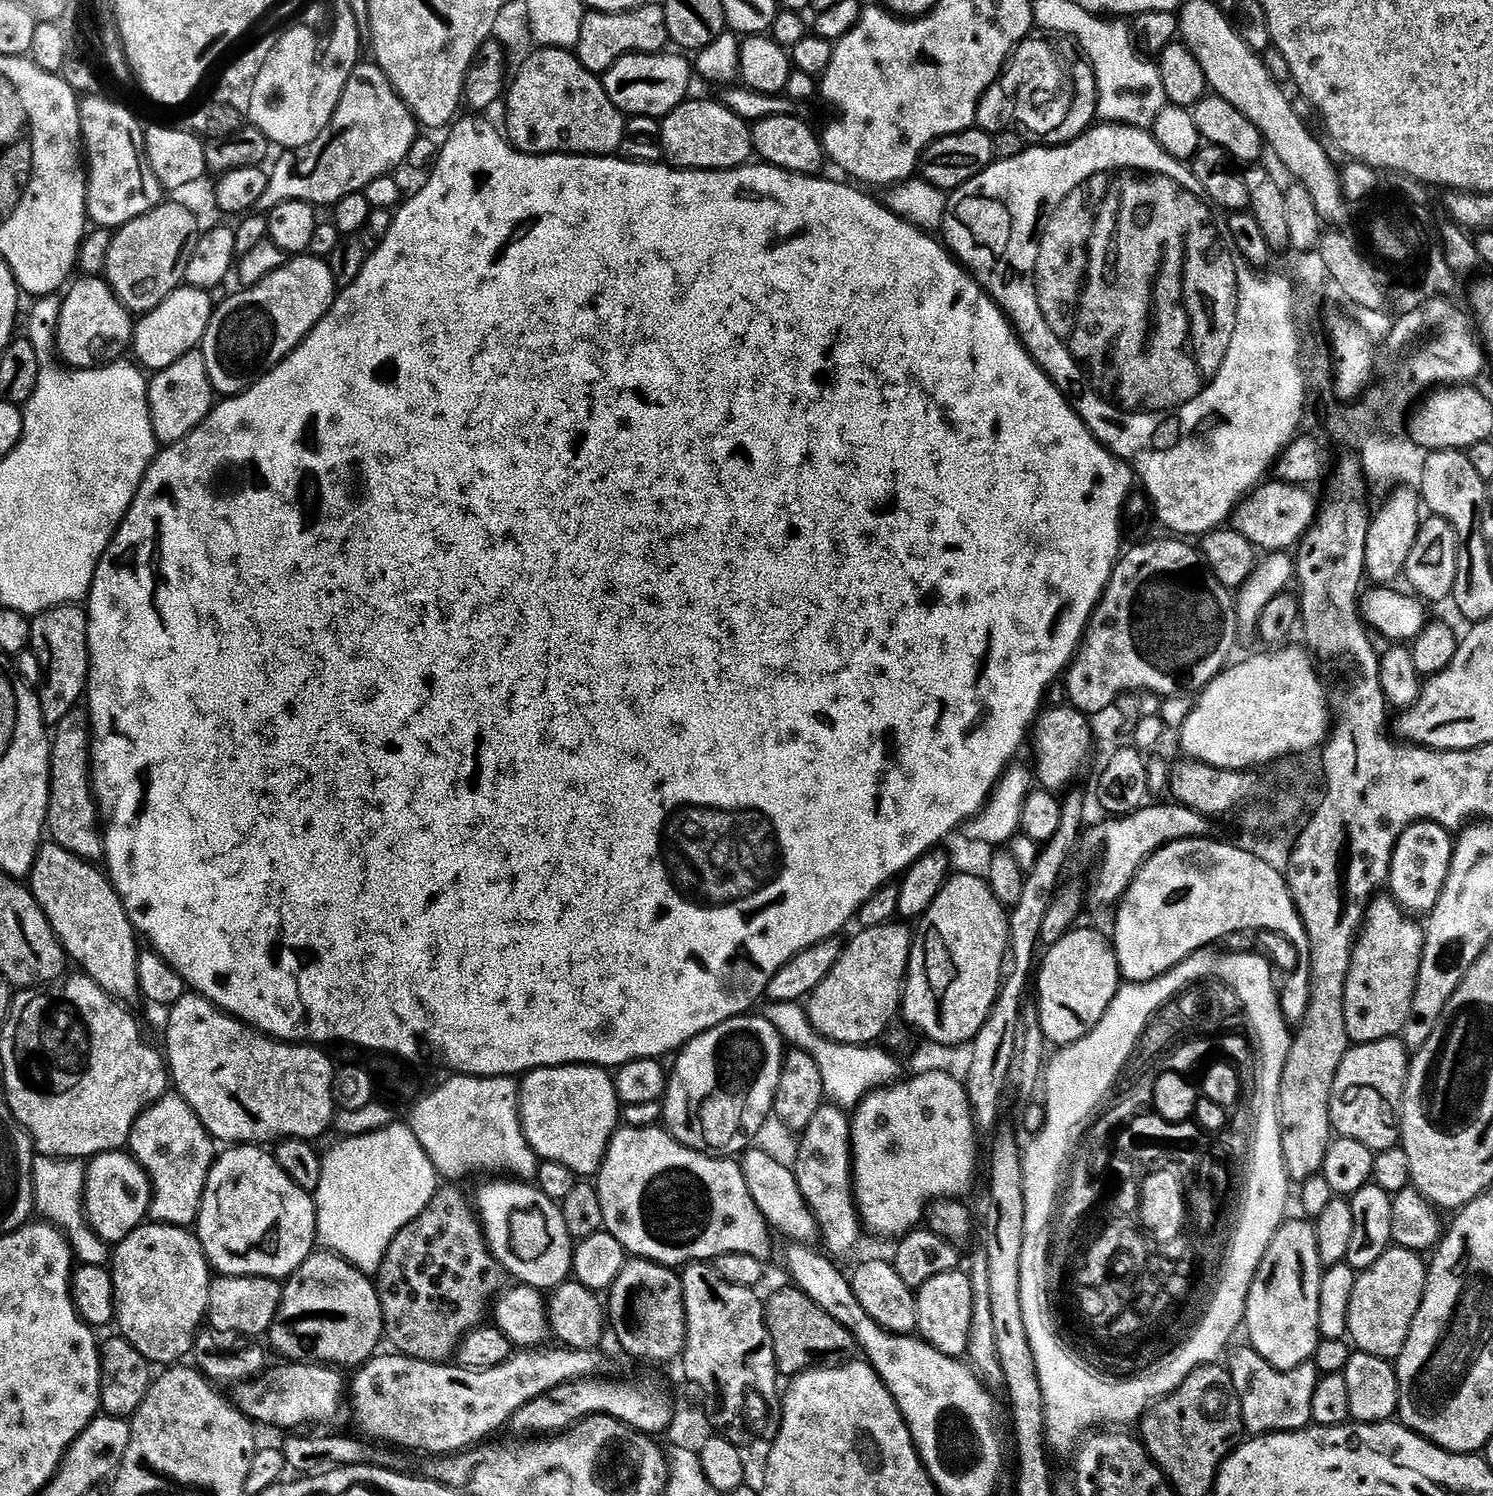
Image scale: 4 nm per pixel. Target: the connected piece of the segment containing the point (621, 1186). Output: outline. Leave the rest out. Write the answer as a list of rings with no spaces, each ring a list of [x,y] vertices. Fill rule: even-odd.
[[[621,1127],[612,1138],[612,1147],[605,1159],[603,1167],[598,1173],[598,1191],[600,1193],[600,1205],[604,1211],[603,1227],[612,1236],[618,1238],[618,1242],[624,1247],[629,1257],[641,1260],[650,1260],[656,1264],[669,1266],[687,1266],[697,1262],[715,1262],[722,1255],[753,1255],[763,1262],[770,1261],[772,1256],[772,1236],[770,1225],[764,1215],[758,1210],[754,1198],[748,1189],[748,1183],[744,1177],[744,1169],[735,1159],[721,1158],[716,1154],[697,1147],[691,1147],[683,1139],[675,1140],[664,1128],[627,1128]]]

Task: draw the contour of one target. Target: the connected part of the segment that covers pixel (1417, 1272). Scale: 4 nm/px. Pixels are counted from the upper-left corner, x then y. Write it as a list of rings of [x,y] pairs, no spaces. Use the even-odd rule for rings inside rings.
[[[1392,1246],[1372,1266],[1357,1275],[1348,1307],[1347,1339],[1353,1345],[1356,1343],[1355,1347],[1359,1351],[1371,1356],[1379,1356],[1385,1362],[1400,1355],[1400,1351],[1406,1346],[1410,1330],[1414,1326],[1414,1318],[1424,1301],[1424,1292],[1428,1288],[1429,1265],[1423,1258],[1425,1257],[1419,1251]]]

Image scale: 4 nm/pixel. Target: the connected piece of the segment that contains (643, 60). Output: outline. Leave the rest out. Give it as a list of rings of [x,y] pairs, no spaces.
[[[632,53],[620,58],[609,72],[603,73],[604,88],[620,112],[626,116],[646,116],[660,120],[686,102],[694,68],[685,55],[670,53]]]

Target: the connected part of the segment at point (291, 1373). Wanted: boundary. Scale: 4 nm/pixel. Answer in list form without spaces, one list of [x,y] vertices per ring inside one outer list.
[[[288,1362],[284,1364],[285,1368],[280,1368],[272,1376],[272,1381],[269,1382],[265,1388],[252,1388],[256,1386],[240,1386],[235,1389],[236,1396],[234,1395],[234,1403],[249,1420],[253,1422],[259,1422],[261,1420],[264,1424],[273,1424],[276,1428],[292,1428],[288,1430],[300,1430],[303,1424],[332,1424],[340,1416],[340,1411],[344,1408],[344,1392],[346,1396],[346,1386],[344,1390],[344,1380],[339,1376],[341,1374],[335,1367],[325,1366],[323,1363],[319,1362]]]

